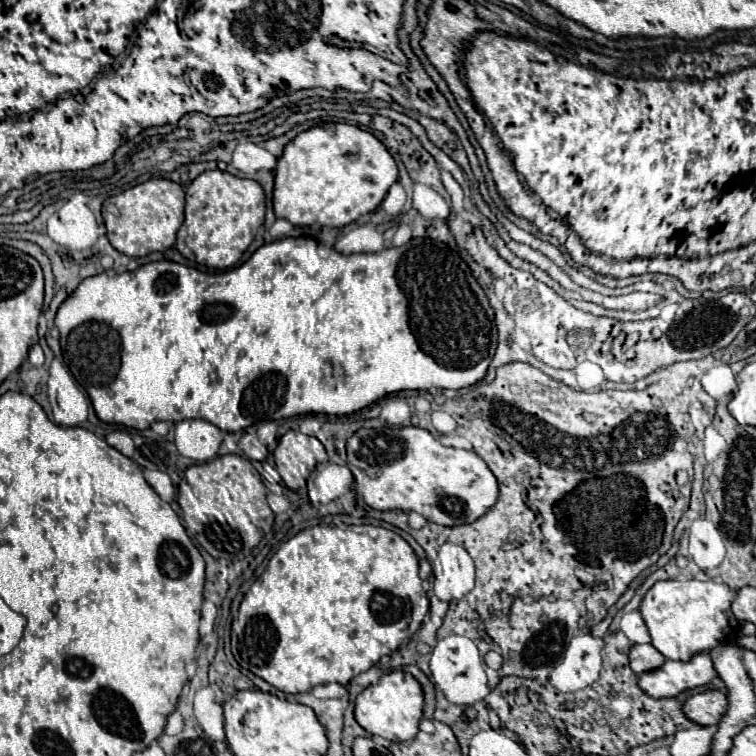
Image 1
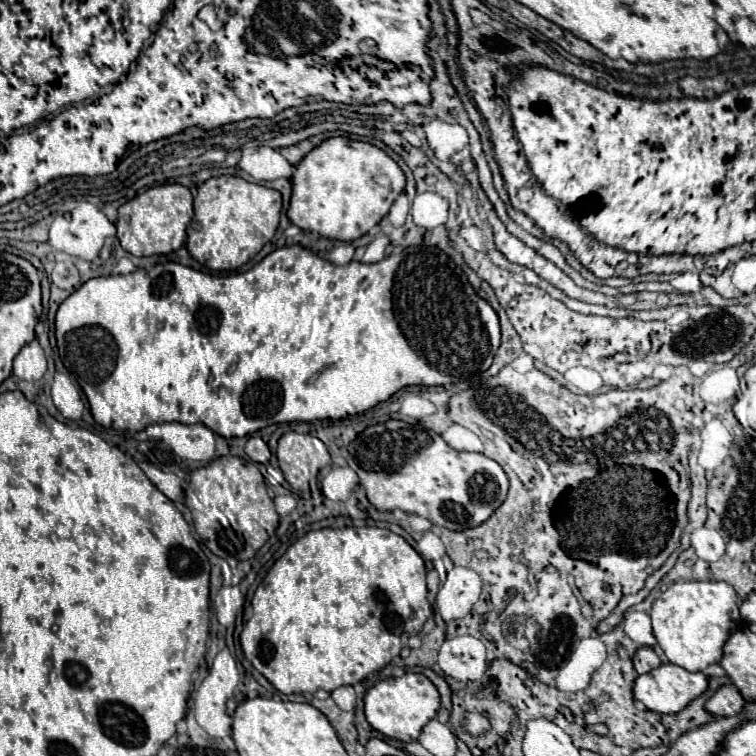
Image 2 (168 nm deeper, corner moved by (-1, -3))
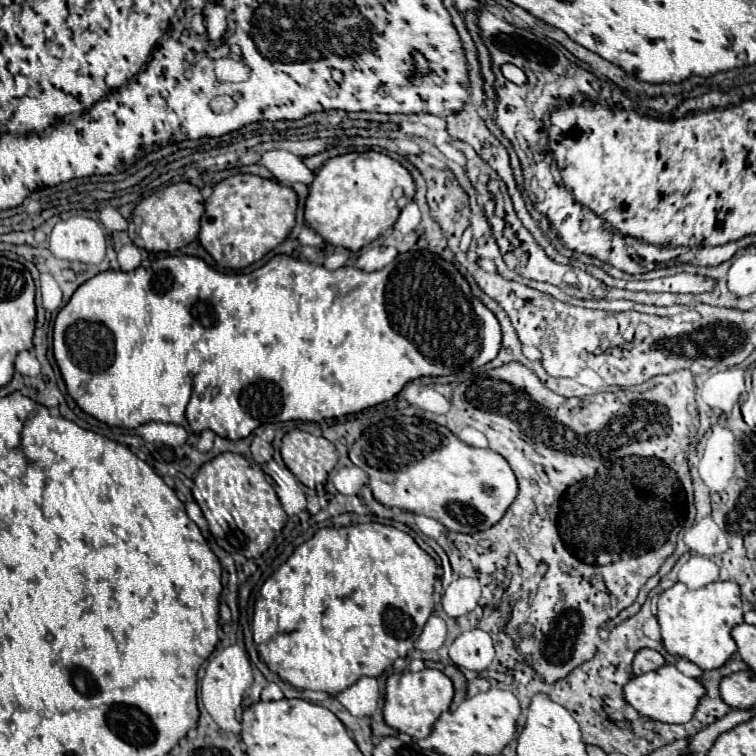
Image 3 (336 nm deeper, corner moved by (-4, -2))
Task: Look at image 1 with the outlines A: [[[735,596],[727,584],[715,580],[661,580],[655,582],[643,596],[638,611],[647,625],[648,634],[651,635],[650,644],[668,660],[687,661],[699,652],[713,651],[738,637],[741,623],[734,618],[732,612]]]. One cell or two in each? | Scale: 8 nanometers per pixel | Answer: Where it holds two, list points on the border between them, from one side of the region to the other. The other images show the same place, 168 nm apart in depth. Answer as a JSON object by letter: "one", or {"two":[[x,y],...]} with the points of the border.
{"A":"one"}

